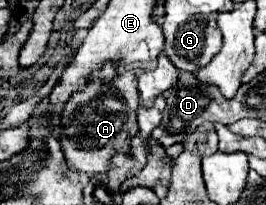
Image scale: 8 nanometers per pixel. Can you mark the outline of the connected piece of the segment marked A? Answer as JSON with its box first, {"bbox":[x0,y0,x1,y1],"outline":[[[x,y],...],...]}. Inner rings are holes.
{"bbox":[58,62,140,174],"outline":[[[106,62],[100,70],[90,74],[84,90],[74,92],[70,100],[64,106],[62,120],[60,120],[60,134],[58,140],[62,144],[62,152],[66,156],[66,164],[78,172],[86,174],[96,174],[108,170],[110,158],[116,152],[128,152],[130,150],[130,140],[132,136],[138,134],[138,124],[136,124],[136,108],[140,106],[140,94],[136,88],[136,74],[126,70],[126,74],[118,74],[118,68],[114,62]]]}

